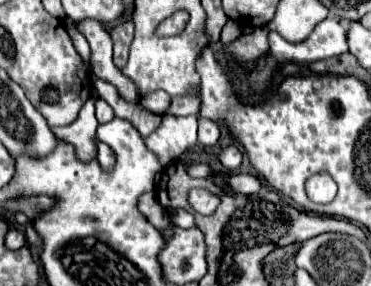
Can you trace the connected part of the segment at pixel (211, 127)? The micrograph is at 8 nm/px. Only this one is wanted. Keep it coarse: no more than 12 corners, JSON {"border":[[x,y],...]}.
{"border":[[198,116],[198,142],[214,146],[220,128],[214,120]]}

